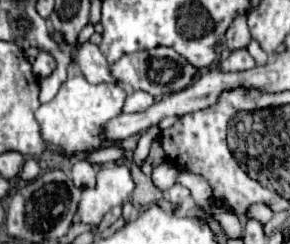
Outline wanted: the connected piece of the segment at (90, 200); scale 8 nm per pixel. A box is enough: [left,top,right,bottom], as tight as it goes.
[78,164,134,226]

